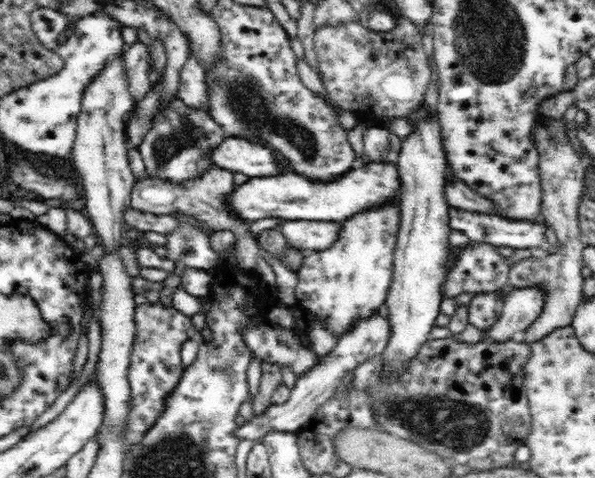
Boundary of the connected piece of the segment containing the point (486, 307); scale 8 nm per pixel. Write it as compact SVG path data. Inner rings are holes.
M494 292L477 293L468 307L470 324L479 331L487 332L499 320L504 299L497 298Z

